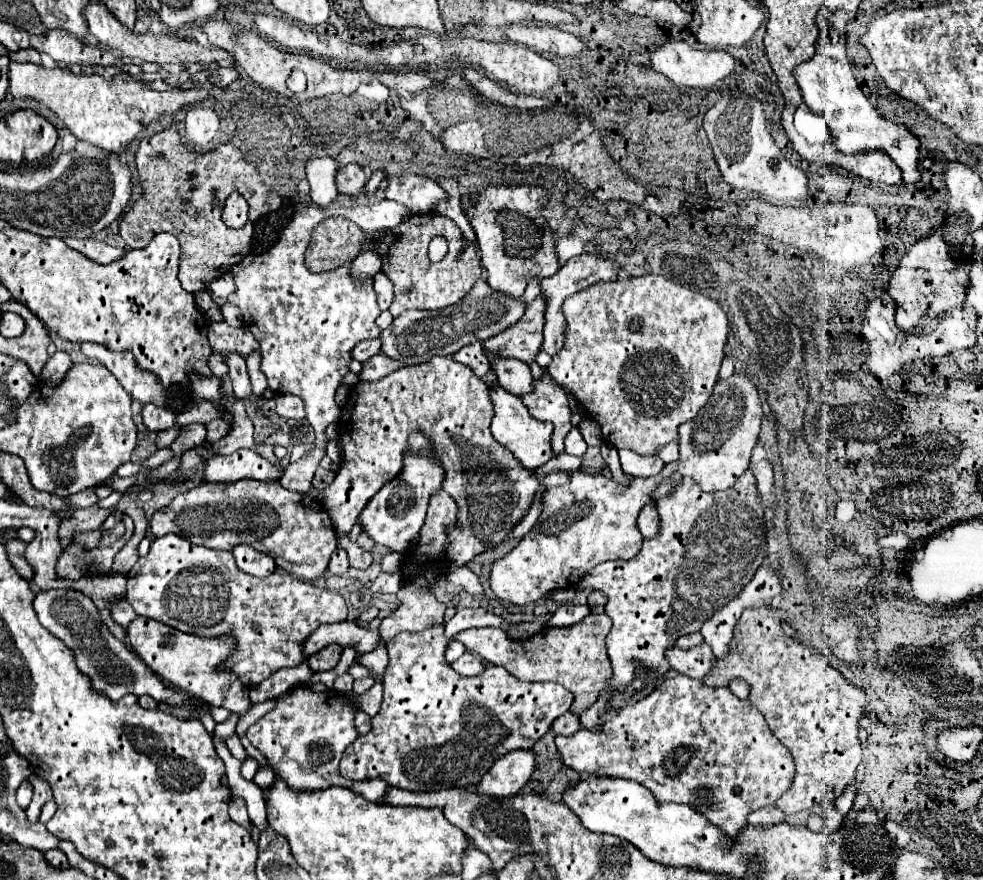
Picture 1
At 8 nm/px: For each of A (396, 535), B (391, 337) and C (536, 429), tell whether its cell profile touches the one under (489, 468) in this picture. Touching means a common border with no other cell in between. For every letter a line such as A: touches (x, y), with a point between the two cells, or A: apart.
A: touches (402, 467)
B: touches (428, 360)
C: touches (495, 438)

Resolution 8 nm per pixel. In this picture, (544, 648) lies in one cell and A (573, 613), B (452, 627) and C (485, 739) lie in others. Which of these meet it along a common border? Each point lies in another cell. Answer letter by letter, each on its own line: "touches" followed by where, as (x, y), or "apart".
A: touches (570, 624)
B: touches (480, 627)
C: touches (535, 681)

